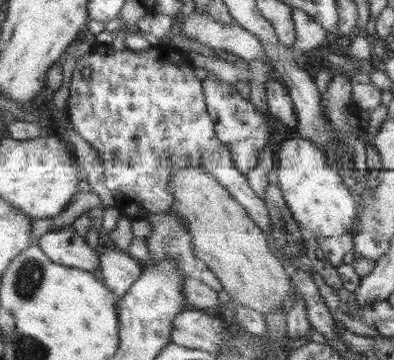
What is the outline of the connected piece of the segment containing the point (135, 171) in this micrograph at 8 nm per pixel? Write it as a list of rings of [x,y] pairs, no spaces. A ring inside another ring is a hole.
[[[96,42],[92,49],[89,54],[81,56],[76,60],[74,70],[72,71],[71,85],[69,87],[67,110],[70,113],[70,120],[75,131],[77,131],[79,135],[82,135],[83,139],[87,140],[100,153],[104,167],[105,183],[107,187],[114,192],[116,199],[115,207],[120,210],[121,214],[131,219],[146,219],[150,214],[167,212],[167,210],[171,208],[172,203],[176,201],[174,195],[170,192],[170,181],[172,181],[172,177],[176,174],[174,171],[176,171],[176,169],[183,169],[184,167],[202,167],[205,171],[214,175],[219,180],[219,183],[231,192],[231,195],[249,212],[251,220],[257,223],[257,226],[271,237],[273,225],[271,225],[271,215],[269,215],[266,203],[250,186],[248,176],[241,173],[235,167],[233,154],[229,151],[227,145],[217,137],[216,123],[213,121],[212,115],[208,112],[203,80],[195,77],[194,63],[188,54],[169,44],[159,44],[147,50],[126,48],[124,51],[117,51],[109,44]],[[87,67],[90,67],[92,70],[89,80],[85,79],[85,75],[83,75],[83,69],[87,69]]]

